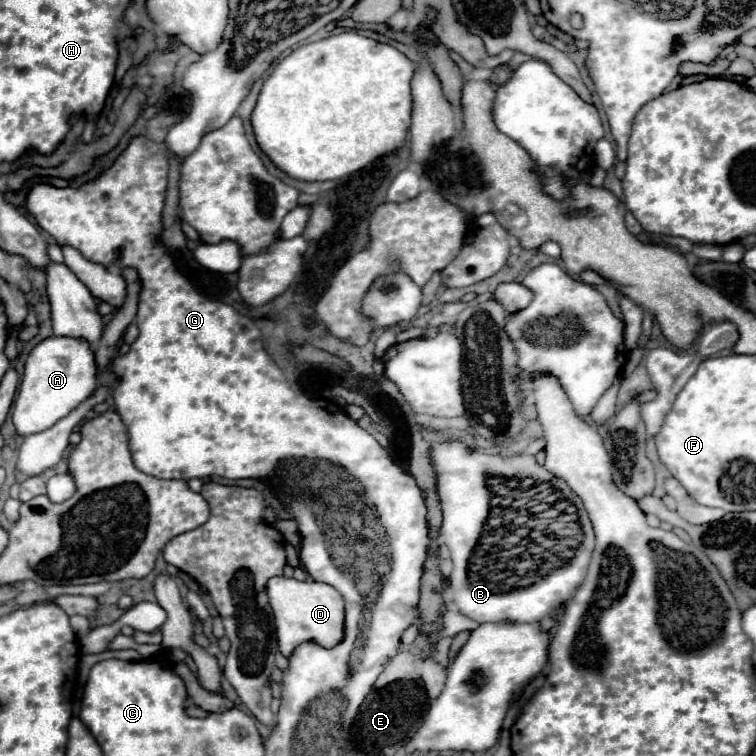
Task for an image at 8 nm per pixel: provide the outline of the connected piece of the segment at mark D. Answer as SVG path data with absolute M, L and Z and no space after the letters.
M273 577L267 583L267 595L275 615L279 651L285 657L291 657L293 649L303 643L315 643L319 647L333 649L333 645L339 645L341 637L345 637L345 599L331 585Z

